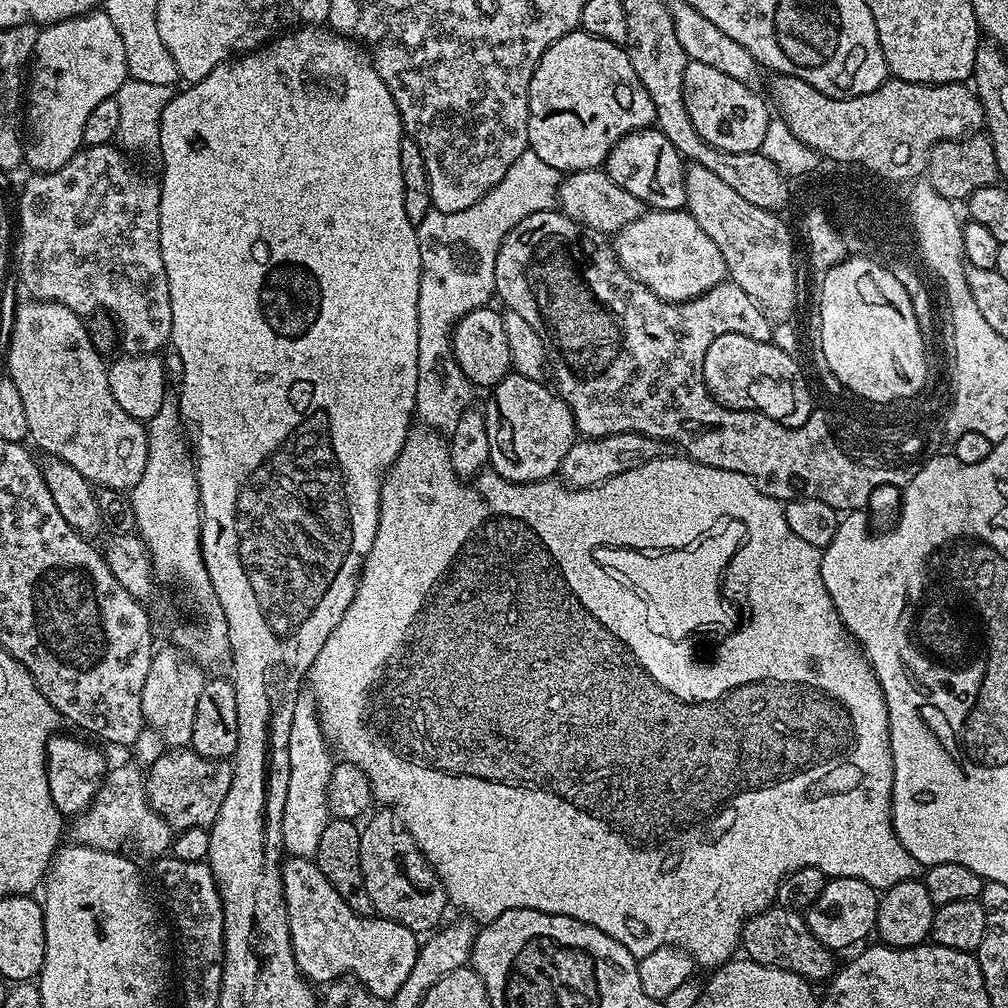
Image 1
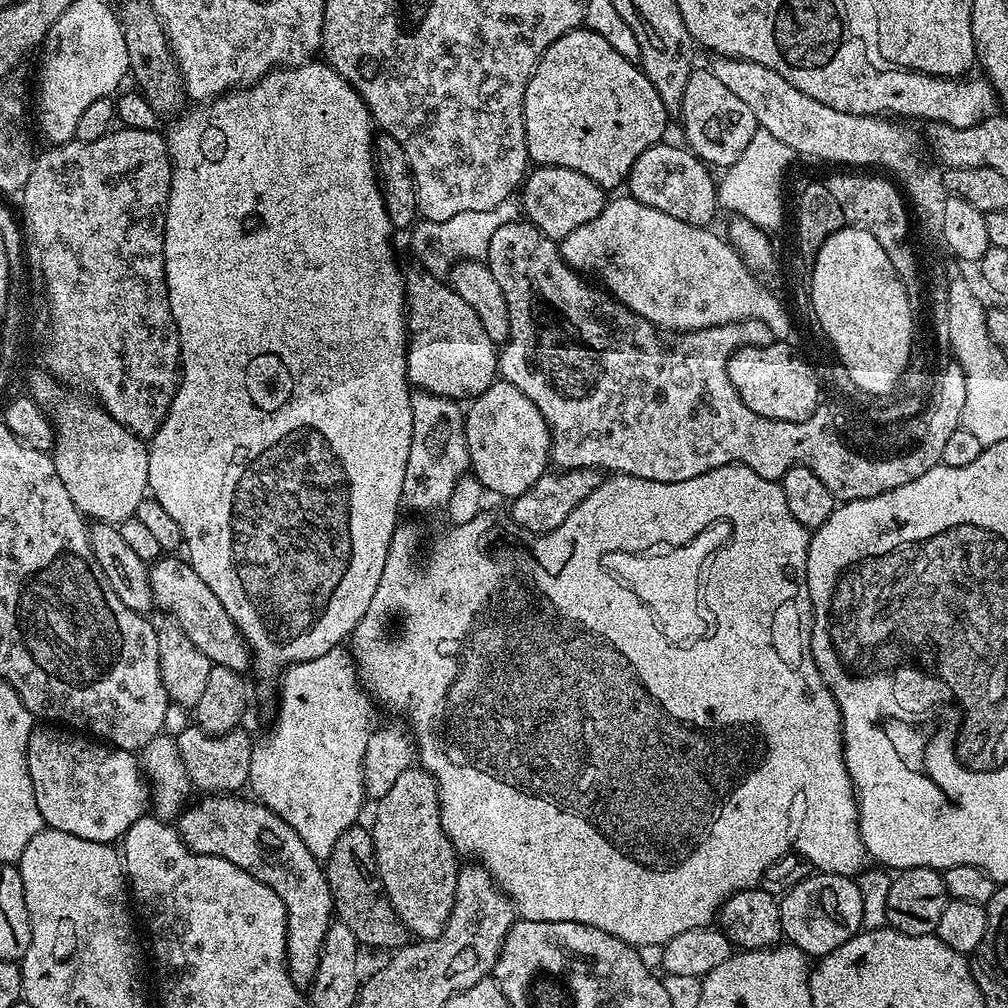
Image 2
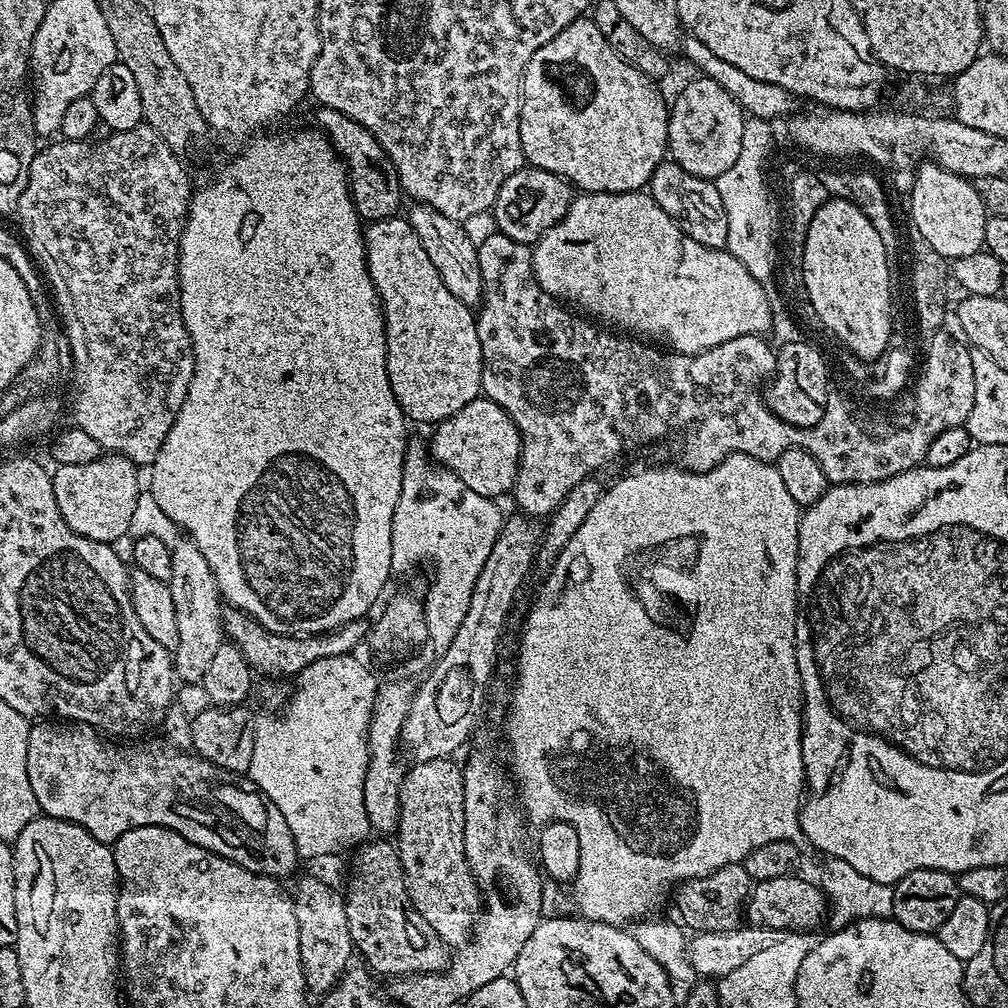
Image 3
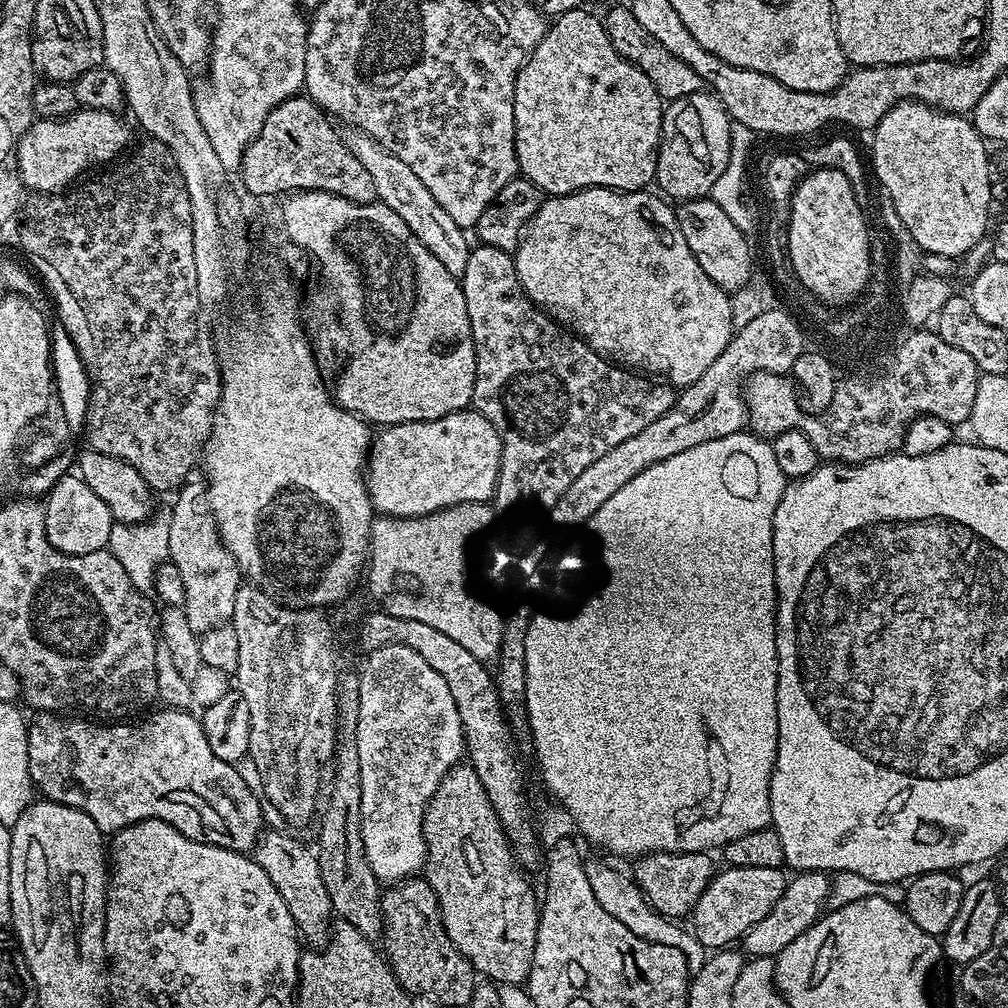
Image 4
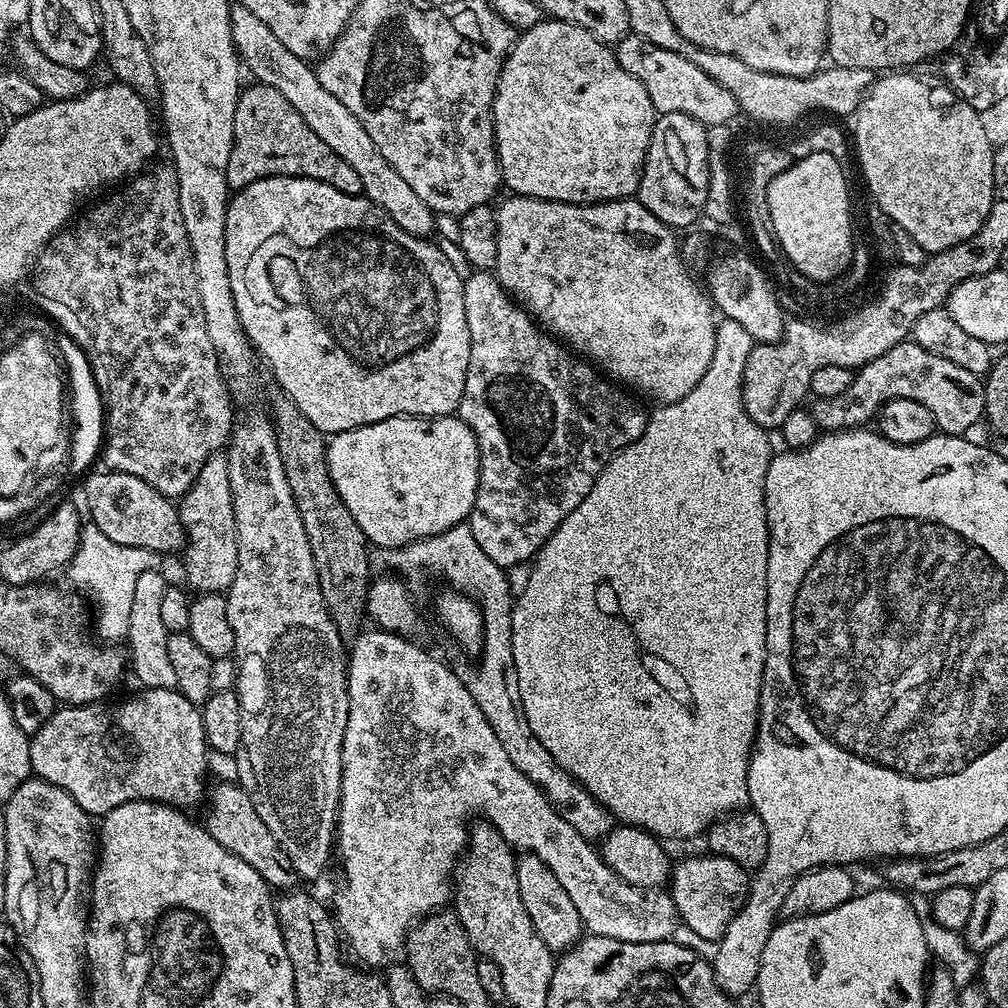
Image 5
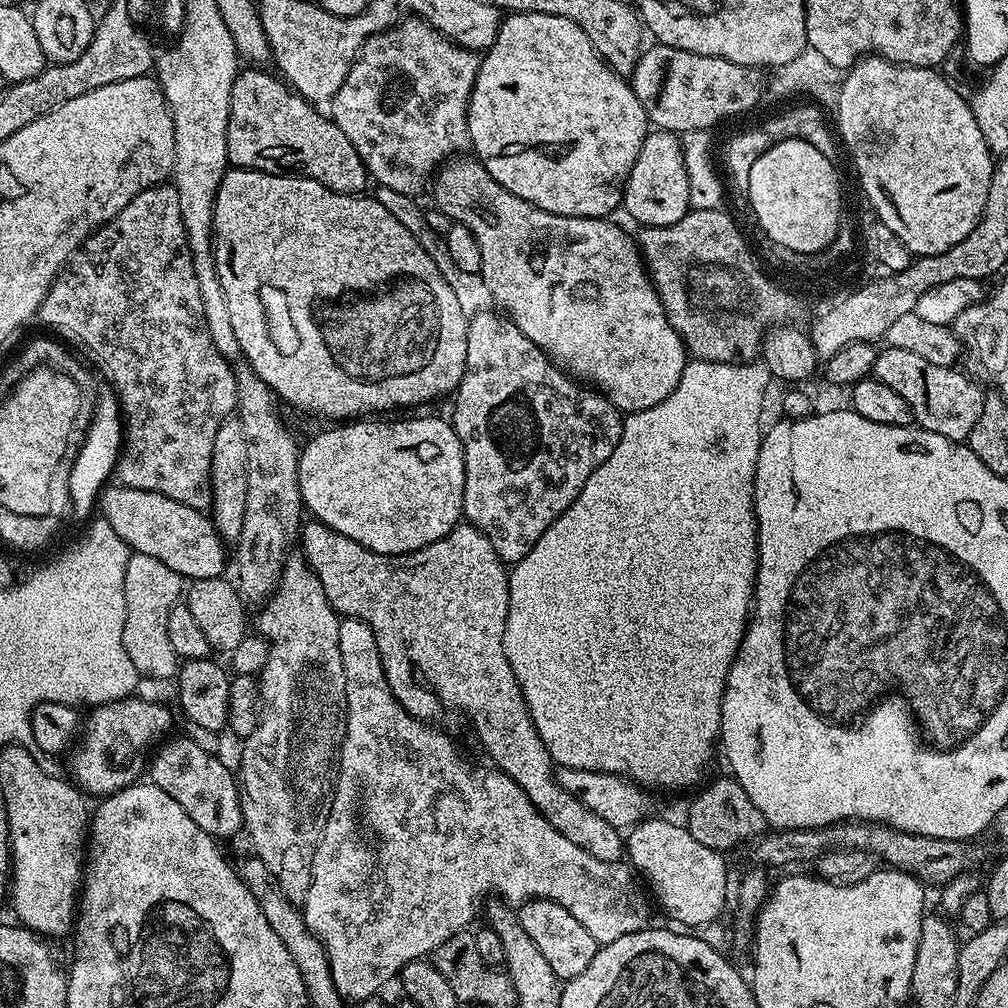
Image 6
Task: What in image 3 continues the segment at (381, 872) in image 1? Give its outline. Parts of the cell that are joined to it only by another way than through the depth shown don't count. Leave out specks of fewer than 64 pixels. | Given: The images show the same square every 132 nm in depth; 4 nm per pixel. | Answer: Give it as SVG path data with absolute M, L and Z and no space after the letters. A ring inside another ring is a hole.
M455 759L422 760L413 763L404 773L400 787L400 813L396 819L394 843L400 853L404 881L412 899L412 905L434 926L438 938L449 949L461 948L472 938L476 921L482 911L482 893L476 885L474 874L466 862L464 849L464 774Z

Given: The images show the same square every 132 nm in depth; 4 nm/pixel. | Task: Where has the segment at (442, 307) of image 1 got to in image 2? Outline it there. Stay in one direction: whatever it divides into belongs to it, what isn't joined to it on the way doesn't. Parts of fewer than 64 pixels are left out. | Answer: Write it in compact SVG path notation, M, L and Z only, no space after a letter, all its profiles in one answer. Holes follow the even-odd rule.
M515 199L503 200L494 210L482 210L481 212L467 212L466 214L454 214L454 218L446 218L446 222L434 222L421 219L411 229L412 252L421 269L431 272L433 276L443 277L452 265L462 260L483 261L490 250L490 238L494 238L498 226L506 226L511 220L521 215L522 208ZM417 391L412 397L410 458L406 458L403 503L420 512L443 509L460 476L469 471L468 443L464 433L465 409L451 396Z

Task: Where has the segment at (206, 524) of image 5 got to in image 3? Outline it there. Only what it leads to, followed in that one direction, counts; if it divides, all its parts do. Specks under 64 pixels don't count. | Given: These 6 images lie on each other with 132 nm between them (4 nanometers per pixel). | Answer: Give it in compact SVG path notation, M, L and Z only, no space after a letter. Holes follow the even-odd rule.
M191 538L183 539L172 548L172 569L168 579L170 594L174 594L174 615L178 618L178 646L174 649L174 672L183 683L198 684L203 681L218 646L226 640L222 619L222 597L220 587L216 585L214 570L210 570L210 562L202 558L202 550L198 550Z

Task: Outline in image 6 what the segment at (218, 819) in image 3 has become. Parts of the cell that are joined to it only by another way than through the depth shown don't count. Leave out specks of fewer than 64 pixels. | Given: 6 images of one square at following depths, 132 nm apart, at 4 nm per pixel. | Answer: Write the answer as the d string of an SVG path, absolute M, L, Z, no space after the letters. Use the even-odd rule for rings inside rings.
M136 699L100 704L97 708L91 709L92 717L89 720L87 717L86 727L71 749L71 779L85 793L93 792L96 798L103 798L137 783L141 779L140 771L143 768L145 771L146 757L150 749L165 739L164 731L172 724L171 710L155 704L152 700Z

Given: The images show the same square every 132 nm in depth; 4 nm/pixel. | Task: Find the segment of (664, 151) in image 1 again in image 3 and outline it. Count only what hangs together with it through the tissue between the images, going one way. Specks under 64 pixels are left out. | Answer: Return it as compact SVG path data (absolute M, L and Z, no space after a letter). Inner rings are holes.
M665 162L654 170L647 191L652 201L673 216L682 225L684 233L694 238L694 242L702 242L702 246L707 248L724 248L727 245L726 206L722 206L722 198L713 181L703 180L701 176L682 170L682 166Z

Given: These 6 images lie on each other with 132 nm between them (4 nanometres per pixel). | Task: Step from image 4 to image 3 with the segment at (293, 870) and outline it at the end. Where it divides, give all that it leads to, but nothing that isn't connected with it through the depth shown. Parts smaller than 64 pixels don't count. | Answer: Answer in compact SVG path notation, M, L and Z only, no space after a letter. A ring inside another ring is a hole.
M304 876L296 884L292 905L298 918L298 950L304 987L312 994L326 994L341 980L353 963L354 949L350 926L346 926L344 897L339 891L336 893L326 881L319 880L316 876Z

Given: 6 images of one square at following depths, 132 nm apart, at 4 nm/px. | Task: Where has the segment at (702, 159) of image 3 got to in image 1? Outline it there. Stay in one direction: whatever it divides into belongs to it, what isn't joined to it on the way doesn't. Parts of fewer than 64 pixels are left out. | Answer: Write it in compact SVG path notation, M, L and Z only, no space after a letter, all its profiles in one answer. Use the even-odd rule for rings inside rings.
M689 60L684 75L684 101L690 122L710 142L710 146L731 152L759 152L766 138L766 126L770 119L768 108L758 93L749 85L714 70L714 66L702 66L702 62Z

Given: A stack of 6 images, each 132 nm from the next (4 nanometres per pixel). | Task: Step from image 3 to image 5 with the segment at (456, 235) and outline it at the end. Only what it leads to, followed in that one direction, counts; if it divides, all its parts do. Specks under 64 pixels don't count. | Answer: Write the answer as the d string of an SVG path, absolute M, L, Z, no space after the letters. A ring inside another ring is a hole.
M239 2L233 3L228 13L236 54L243 67L252 71L251 79L266 86L274 86L274 90L282 94L282 98L286 98L286 102L290 102L290 106L294 106L298 114L302 114L306 126L310 126L310 130L314 130L314 134L318 134L318 138L322 138L322 142L326 142L326 146L330 146L330 150L334 150L334 154L338 154L342 162L354 166L358 178L362 178L363 195L387 212L395 224L406 230L406 234L431 237L432 227L437 220L432 208L426 206L426 202L422 202L422 198L418 198L418 194L410 190L409 184L402 179L402 174L398 174L398 170L394 170L394 166L390 166L386 158L382 158L370 134L366 134L362 122L358 122L358 118L354 118L354 114L350 114L350 110L346 110L346 106L342 106L342 102L338 102L338 98L334 98L334 94L330 94L330 90L326 90L326 86L318 82L315 67L296 54L290 54L290 50L286 50L286 46L278 42L270 26L266 26L262 18L254 18L254 14L246 10L246 6Z

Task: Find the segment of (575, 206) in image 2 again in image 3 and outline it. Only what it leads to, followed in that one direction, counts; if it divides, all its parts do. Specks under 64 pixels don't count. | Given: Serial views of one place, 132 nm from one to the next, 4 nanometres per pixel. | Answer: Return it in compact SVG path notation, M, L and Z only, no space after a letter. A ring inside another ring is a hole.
M525 166L520 168L506 182L502 182L502 190L498 190L498 198L490 209L496 220L496 230L506 234L506 238L514 238L514 242L522 242L529 246L550 230L570 210L574 199L574 189L567 180L550 170Z

